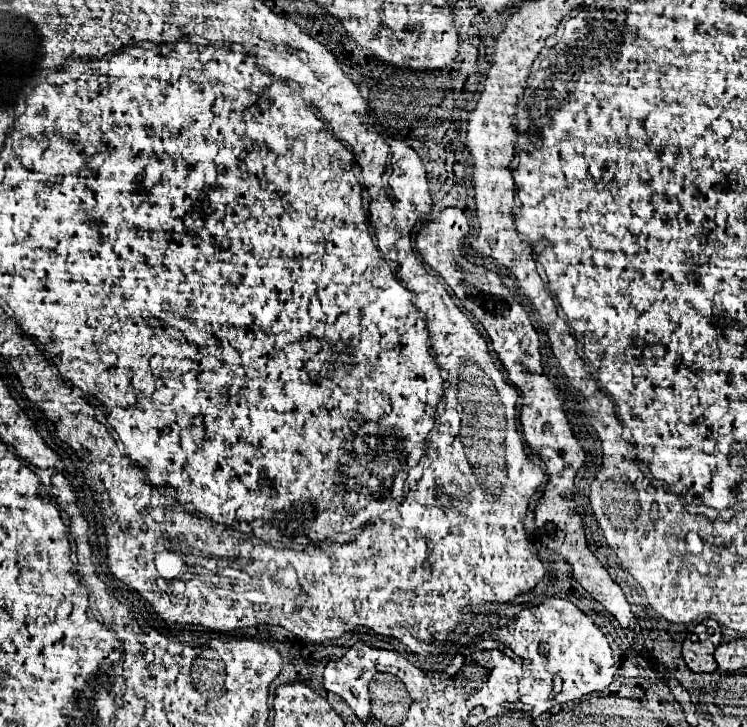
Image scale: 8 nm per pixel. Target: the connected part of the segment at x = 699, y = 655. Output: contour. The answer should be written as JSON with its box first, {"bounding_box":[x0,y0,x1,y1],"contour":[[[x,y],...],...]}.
{"bounding_box":[682,620,722,672],"contour":[[[702,620],[686,634],[682,644],[682,656],[692,672],[714,672],[714,650],[722,642],[720,626],[714,620]]]}

